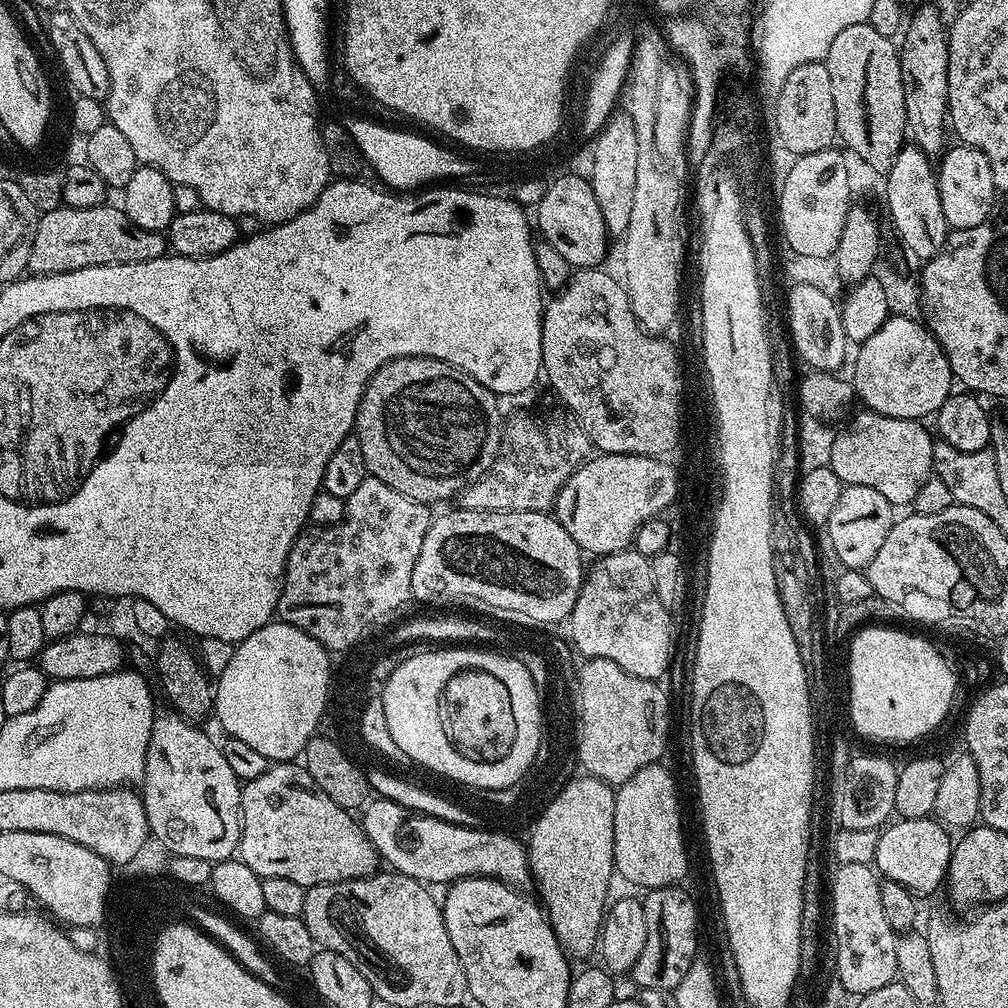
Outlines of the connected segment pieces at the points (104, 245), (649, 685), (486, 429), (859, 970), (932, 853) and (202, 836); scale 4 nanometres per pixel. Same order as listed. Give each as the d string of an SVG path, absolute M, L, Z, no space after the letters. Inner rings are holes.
M105 202L89 208L61 206L43 213L36 221L28 272L49 276L103 264L150 262L169 251L164 232L142 230L134 226L123 207L111 208L110 204Z
M594 658L593 660L585 659L584 665L579 665L578 671L575 673L575 688L573 690L573 700L571 702L571 715L579 721L579 741L580 748L574 753L575 759L580 760L580 764L585 773L589 776L596 776L606 784L619 786L625 784L630 777L638 774L638 770L642 770L648 764L657 763L661 759L660 755L664 752L664 747L668 744L668 696L659 687L657 681L647 680L646 678L638 678L634 674L630 674L626 670L622 670L622 666L618 666L618 662L610 662L606 658Z
M403 356L397 360L386 362L370 378L356 411L354 435L362 446L365 473L386 482L386 486L390 486L390 490L398 490L398 494L406 494L406 498L414 498L429 506L436 506L439 500L448 500L451 496L453 499L467 484L473 484L478 478L482 478L482 474L486 474L486 470L496 461L496 457L502 451L502 416L500 420L499 403L501 404L501 401L496 393L479 384L473 376L466 374L453 364L447 364L429 356Z
M850 861L841 863L841 868L832 876L832 928L836 931L836 972L835 979L842 982L853 997L859 998L893 983L897 979L897 951L895 949L898 932L891 928L882 910L879 898L881 877L867 864Z
M914 818L913 820L897 819L889 823L879 833L874 868L884 880L900 883L906 890L917 897L928 896L931 892L941 891L948 874L948 863L952 857L953 837L948 837L949 829L936 818Z
M171 710L157 713L152 723L151 738L144 755L144 777L140 781L149 833L167 853L203 860L230 860L237 855L240 838L241 781L230 769L221 745L217 744L195 723Z

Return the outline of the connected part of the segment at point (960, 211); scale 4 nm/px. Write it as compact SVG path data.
M957 143L955 147L949 147L939 157L936 168L938 194L942 198L942 214L946 214L946 222L952 230L978 226L986 222L993 215L992 207L998 199L994 174L990 170L990 162L986 154L968 144Z

